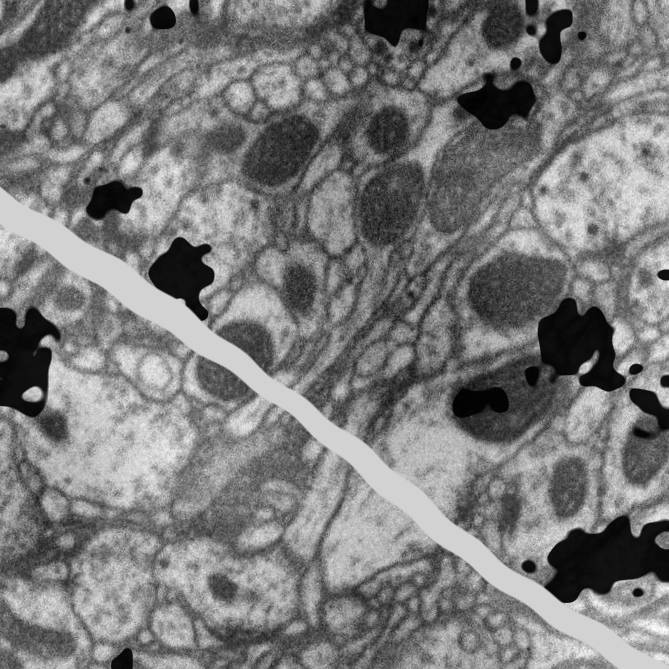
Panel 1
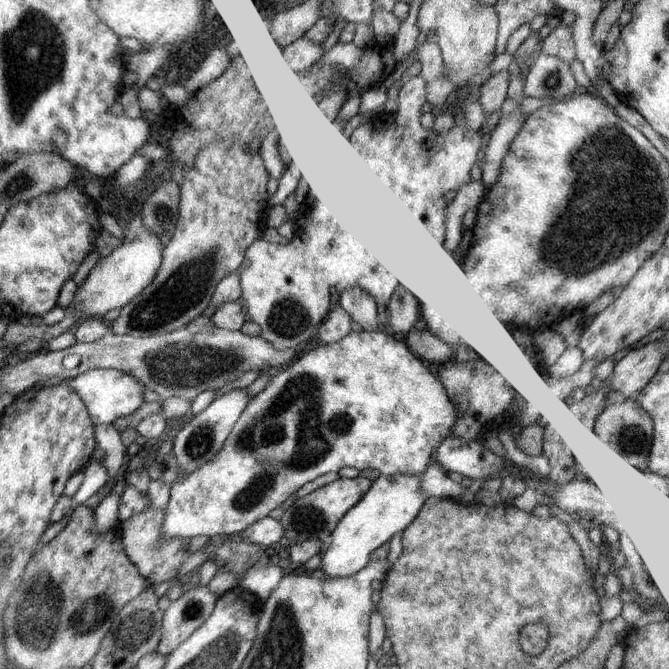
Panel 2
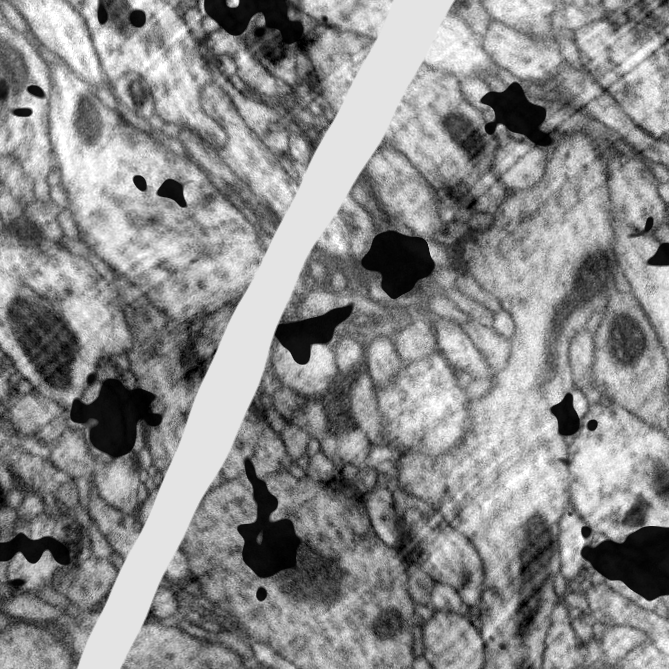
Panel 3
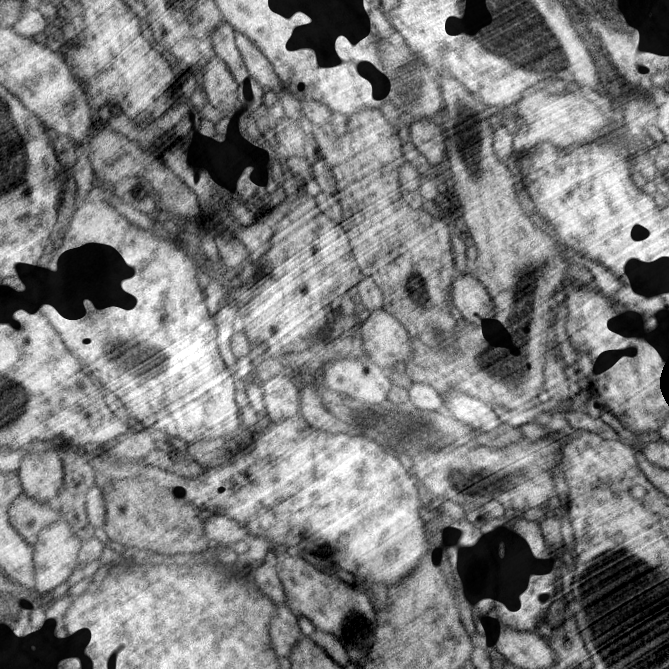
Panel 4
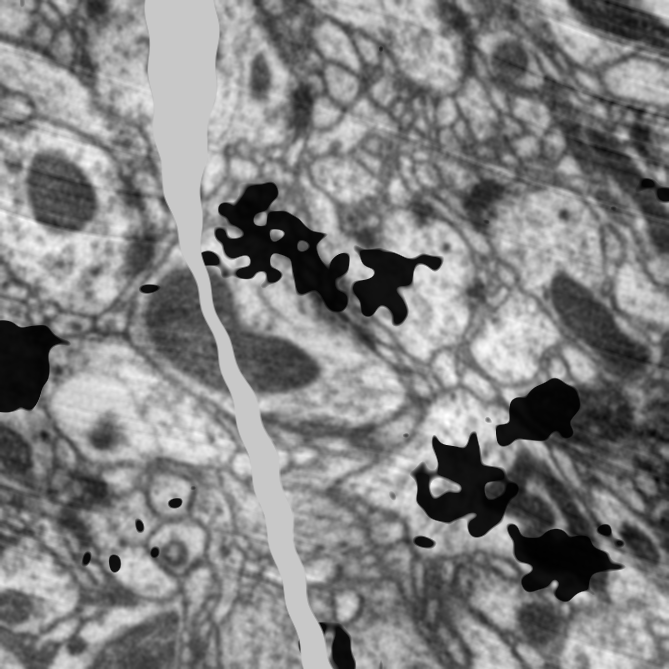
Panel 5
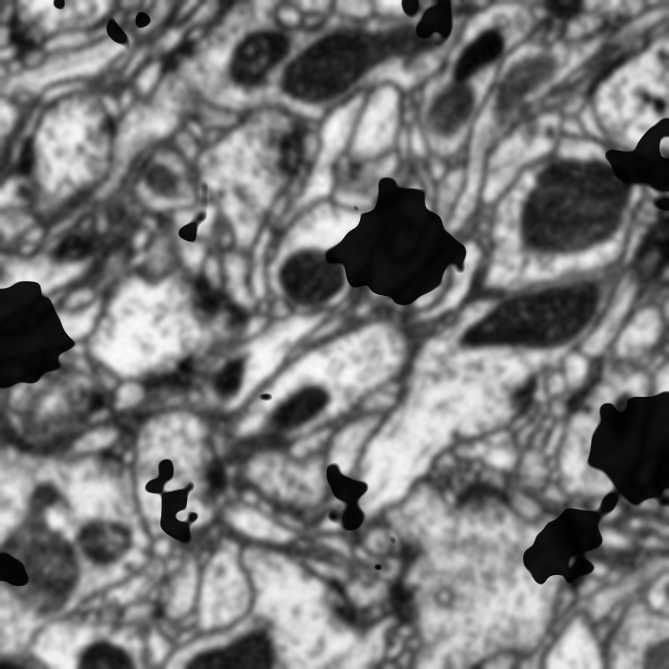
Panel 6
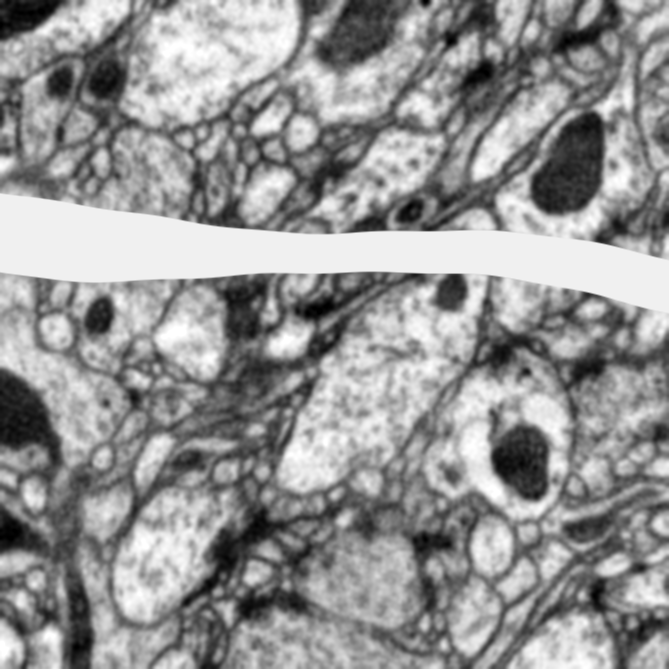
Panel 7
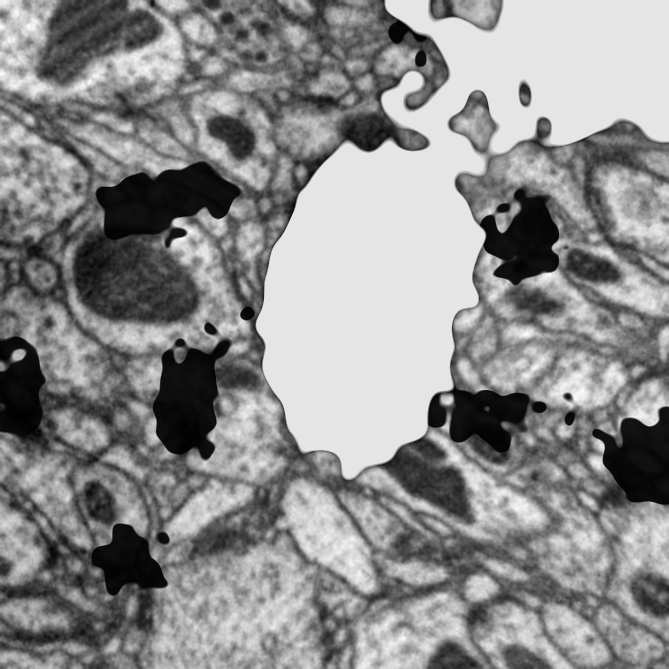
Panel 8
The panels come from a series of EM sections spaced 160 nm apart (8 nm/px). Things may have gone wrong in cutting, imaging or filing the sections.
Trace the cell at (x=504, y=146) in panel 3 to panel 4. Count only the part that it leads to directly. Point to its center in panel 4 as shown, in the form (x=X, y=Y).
(x=466, y=294)

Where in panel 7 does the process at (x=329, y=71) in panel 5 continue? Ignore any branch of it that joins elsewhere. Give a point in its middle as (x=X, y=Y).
(x=303, y=133)

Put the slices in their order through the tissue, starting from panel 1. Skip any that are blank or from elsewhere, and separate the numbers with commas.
1, 6, 8, 2, 5, 4, 7, 3

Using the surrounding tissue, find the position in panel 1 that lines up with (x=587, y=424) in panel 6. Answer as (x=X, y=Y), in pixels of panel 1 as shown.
(x=529, y=519)

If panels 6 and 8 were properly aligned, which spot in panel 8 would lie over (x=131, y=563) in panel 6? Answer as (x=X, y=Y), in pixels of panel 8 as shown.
(x=619, y=610)

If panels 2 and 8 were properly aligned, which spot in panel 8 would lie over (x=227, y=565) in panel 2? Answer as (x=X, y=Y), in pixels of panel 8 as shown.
(x=517, y=588)

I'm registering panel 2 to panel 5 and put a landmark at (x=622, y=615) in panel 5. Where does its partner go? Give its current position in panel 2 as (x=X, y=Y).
(x=212, y=529)

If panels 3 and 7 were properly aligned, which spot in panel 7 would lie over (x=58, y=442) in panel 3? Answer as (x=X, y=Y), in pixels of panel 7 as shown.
(x=539, y=565)

